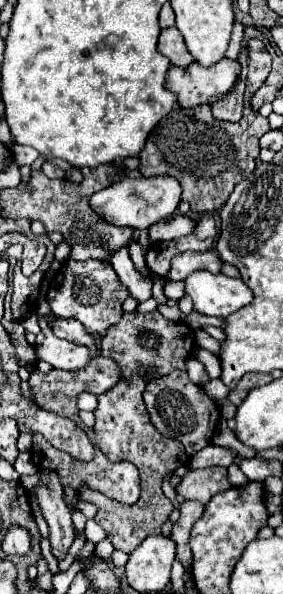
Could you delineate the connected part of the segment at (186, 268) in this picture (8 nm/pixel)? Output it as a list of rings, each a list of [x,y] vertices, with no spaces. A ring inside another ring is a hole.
[[[184,252],[172,260],[172,268],[168,278],[170,280],[184,280],[196,270],[208,270],[212,274],[222,272],[222,260],[214,252]]]

